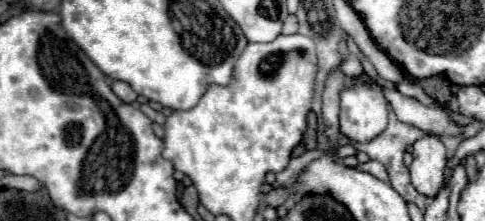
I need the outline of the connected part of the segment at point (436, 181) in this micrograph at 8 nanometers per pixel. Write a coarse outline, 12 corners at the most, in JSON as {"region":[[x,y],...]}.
{"region":[[429,133],[413,143],[413,187],[435,197],[443,187],[445,145]]}

